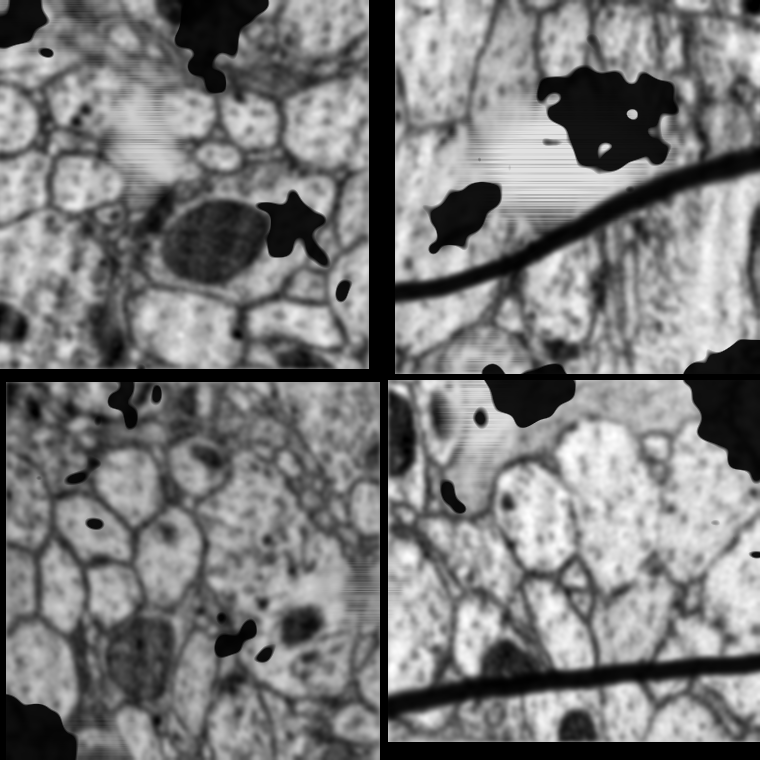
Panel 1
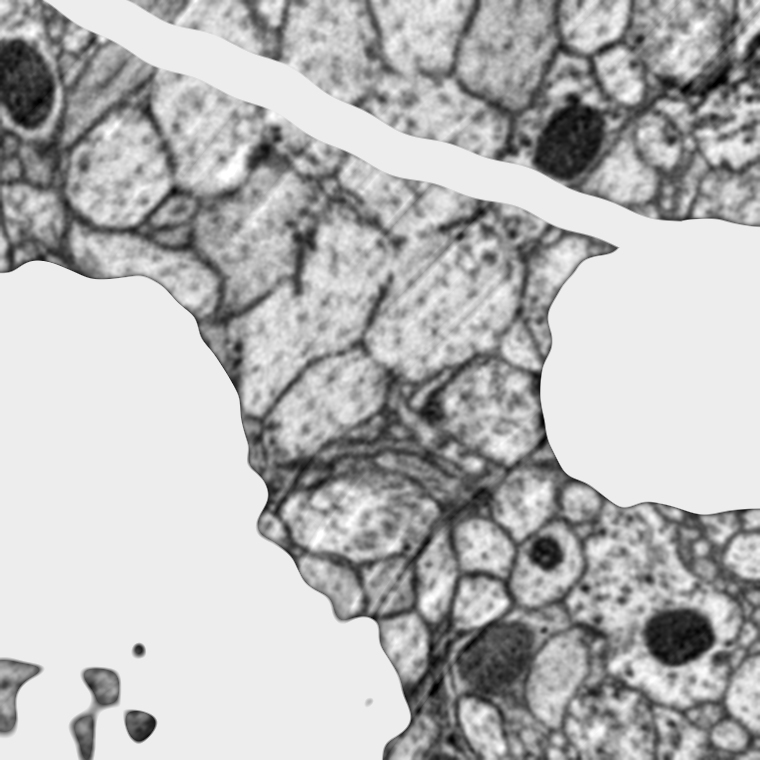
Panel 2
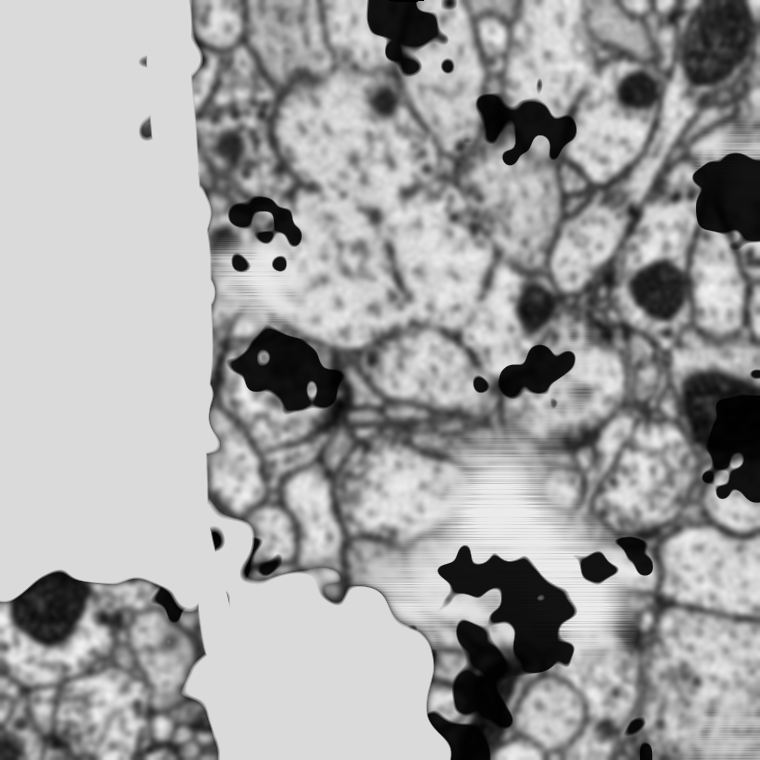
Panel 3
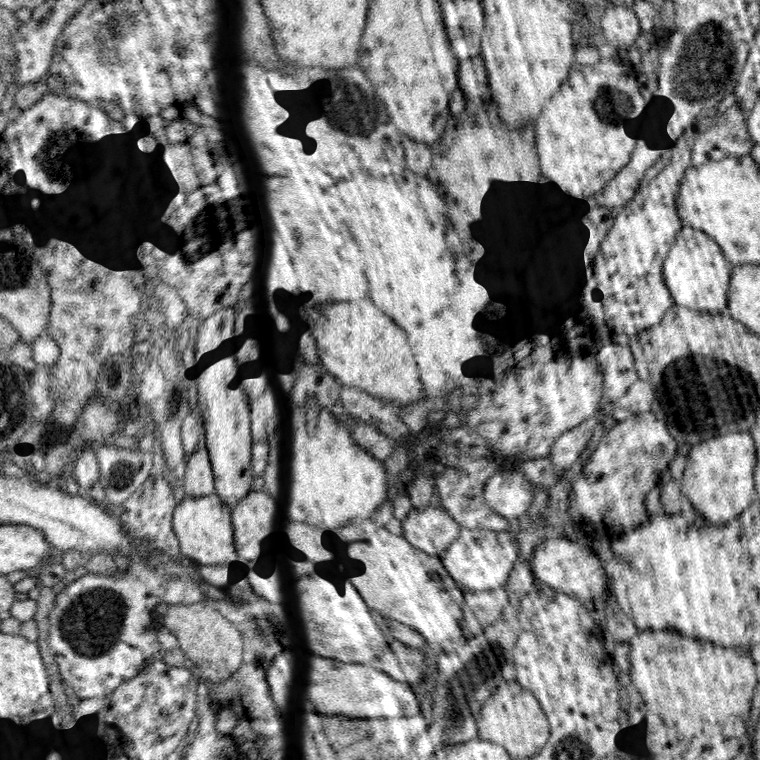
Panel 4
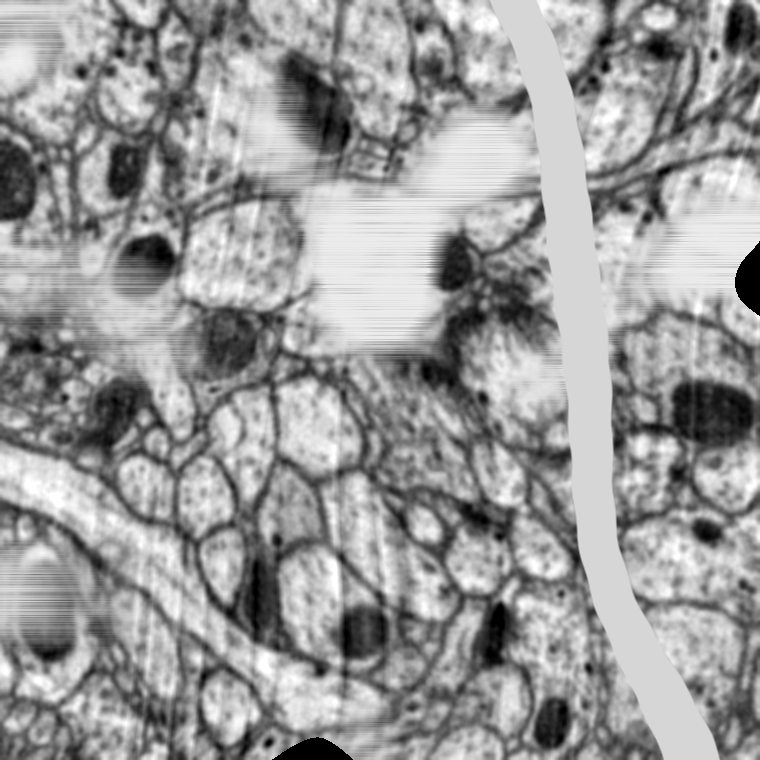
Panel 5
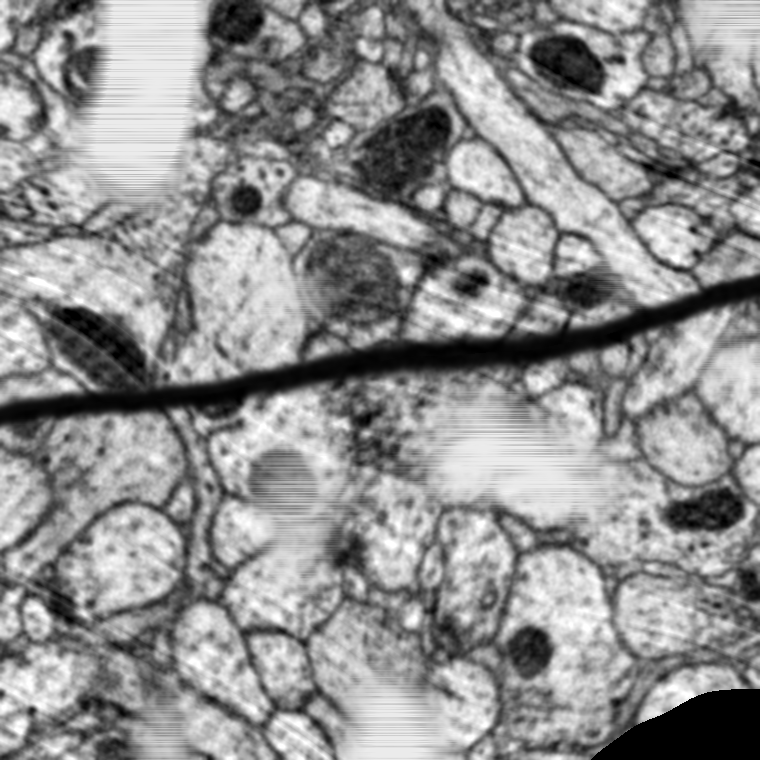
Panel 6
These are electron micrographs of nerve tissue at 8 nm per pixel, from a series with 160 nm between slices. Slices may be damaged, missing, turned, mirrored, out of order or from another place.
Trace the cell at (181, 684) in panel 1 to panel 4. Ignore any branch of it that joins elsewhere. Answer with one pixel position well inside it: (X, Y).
(209, 640)

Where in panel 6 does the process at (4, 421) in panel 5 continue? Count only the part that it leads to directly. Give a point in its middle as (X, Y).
(372, 21)

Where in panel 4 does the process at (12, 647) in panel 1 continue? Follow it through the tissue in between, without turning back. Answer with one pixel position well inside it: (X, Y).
(320, 611)

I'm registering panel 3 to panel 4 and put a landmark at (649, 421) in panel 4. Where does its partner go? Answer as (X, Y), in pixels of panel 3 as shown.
(668, 430)

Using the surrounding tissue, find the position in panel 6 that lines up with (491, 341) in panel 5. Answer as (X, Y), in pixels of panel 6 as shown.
(373, 526)

